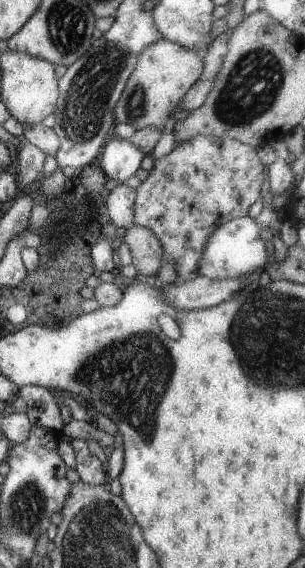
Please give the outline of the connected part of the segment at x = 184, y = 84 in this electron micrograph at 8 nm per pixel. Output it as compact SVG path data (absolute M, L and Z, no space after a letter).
M165 38L144 47L138 53L133 71L115 102L113 108L115 124L127 123L135 130L144 127L161 130L167 118L177 110L181 98L197 81L202 70L201 57L199 52L183 48Z

